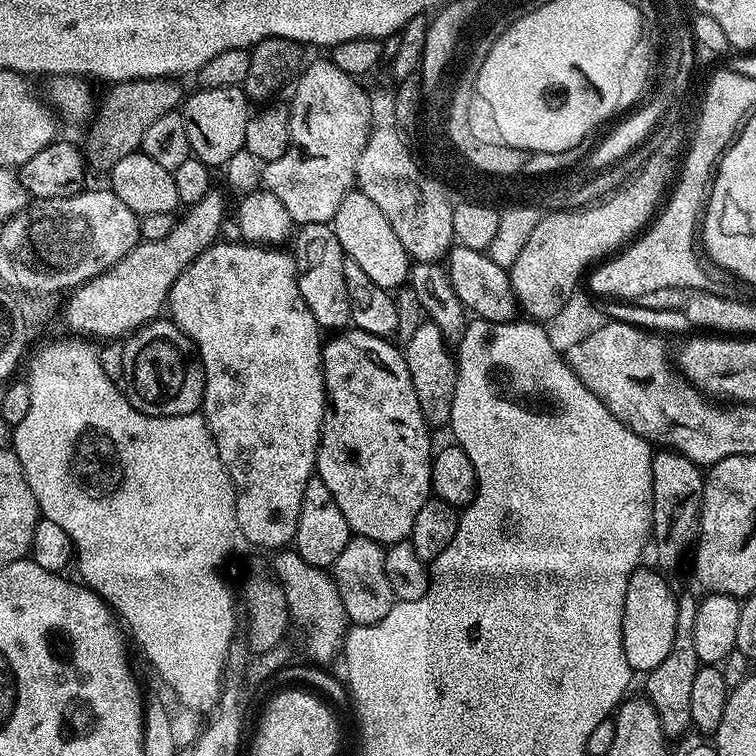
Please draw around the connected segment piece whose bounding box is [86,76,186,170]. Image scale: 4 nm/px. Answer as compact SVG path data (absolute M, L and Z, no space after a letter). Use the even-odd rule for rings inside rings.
M150 76L141 80L113 83L109 87L112 89L105 94L104 101L101 104L99 101L98 111L91 121L93 124L88 132L88 148L86 147L91 163L96 163L104 170L111 170L117 162L126 158L126 154L137 151L142 142L142 134L146 134L149 126L162 118L162 114L170 114L181 107L186 91L180 83L179 79L171 76Z

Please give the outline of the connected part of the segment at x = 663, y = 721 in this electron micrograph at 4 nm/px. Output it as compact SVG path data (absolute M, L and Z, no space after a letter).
M681 595L678 600L678 622L674 630L674 646L670 654L666 654L663 662L658 662L652 672L647 673L644 684L646 699L654 706L656 717L665 737L680 736L692 728L690 718L690 693L694 686L694 674L702 667L698 654L694 650L694 614L697 597Z

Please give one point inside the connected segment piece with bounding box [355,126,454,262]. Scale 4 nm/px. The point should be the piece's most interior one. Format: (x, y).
(415, 204)

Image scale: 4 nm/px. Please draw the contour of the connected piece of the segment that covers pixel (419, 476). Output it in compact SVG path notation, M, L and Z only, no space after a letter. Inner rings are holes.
M349 326L337 331L332 341L325 343L322 348L322 363L324 365L324 395L326 397L326 407L324 410L324 425L320 428L320 445L316 451L316 471L315 475L320 477L322 482L326 482L326 487L330 489L330 494L334 494L334 502L338 502L338 510L342 510L346 522L352 528L353 533L358 536L365 536L374 542L391 546L407 541L412 534L414 518L418 518L418 510L433 495L432 491L432 436L430 426L424 421L422 406L418 406L418 394L414 394L414 382L410 378L410 370L406 366L406 358L399 347L392 345L391 339L366 334L361 328Z

